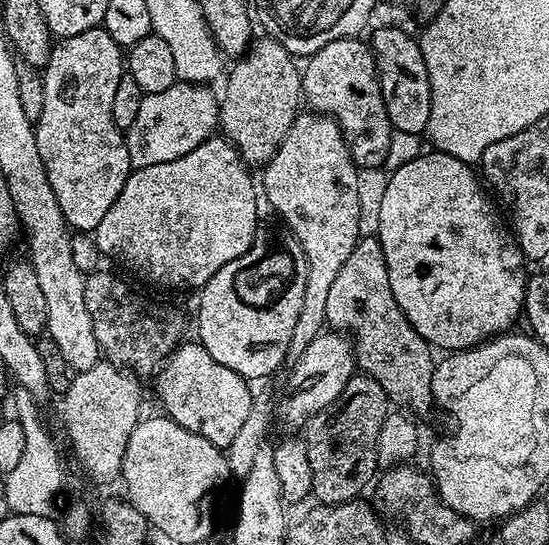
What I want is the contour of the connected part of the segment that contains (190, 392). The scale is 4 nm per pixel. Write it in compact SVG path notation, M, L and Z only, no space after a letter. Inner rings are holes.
M198 342L180 343L179 347L163 361L155 380L155 392L163 403L162 411L177 421L185 430L201 434L221 449L237 438L245 417L249 415L249 390L247 381L229 366L221 366Z

